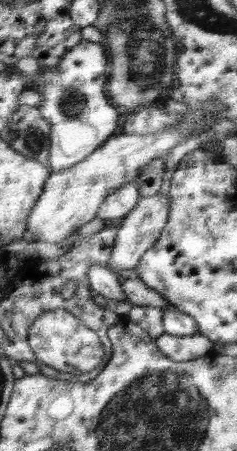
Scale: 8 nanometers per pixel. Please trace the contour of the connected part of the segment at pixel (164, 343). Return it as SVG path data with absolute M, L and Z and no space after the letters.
M163 332L155 338L158 348L173 361L189 361L213 352L214 343L199 333L190 336L172 336Z

